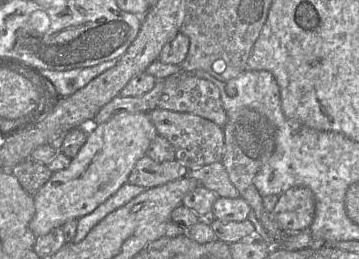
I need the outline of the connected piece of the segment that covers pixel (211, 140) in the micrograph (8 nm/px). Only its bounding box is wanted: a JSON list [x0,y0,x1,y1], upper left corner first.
[148,108,225,170]

